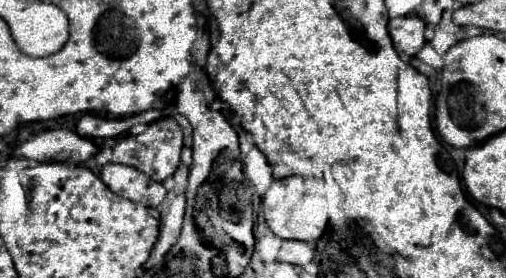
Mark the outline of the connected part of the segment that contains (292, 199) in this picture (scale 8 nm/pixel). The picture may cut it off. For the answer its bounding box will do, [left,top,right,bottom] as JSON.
[263,176,329,242]

